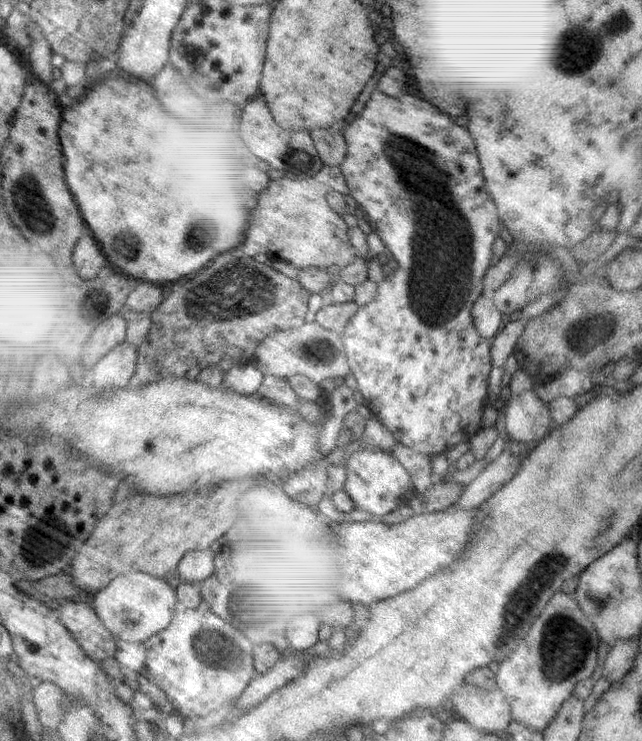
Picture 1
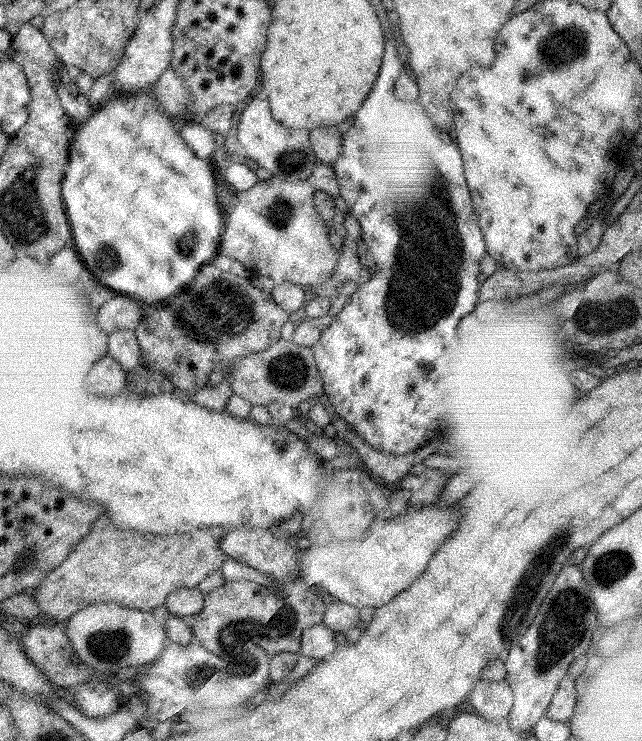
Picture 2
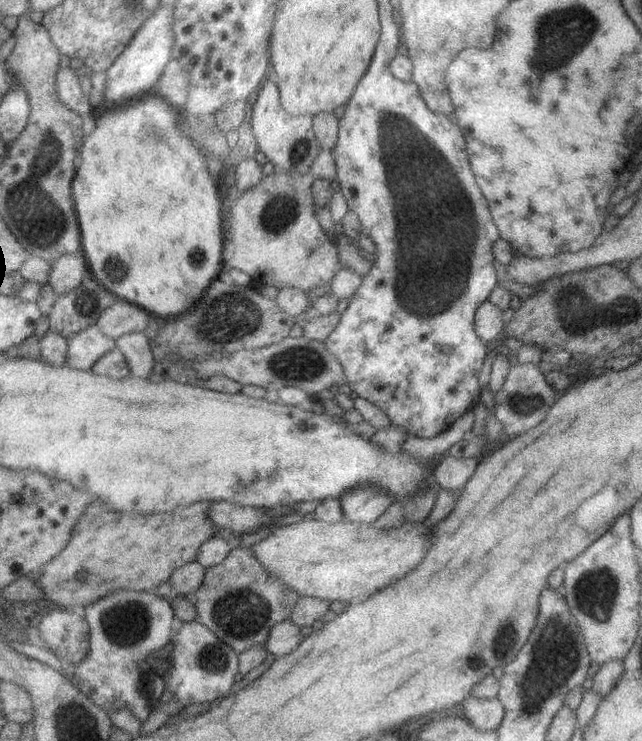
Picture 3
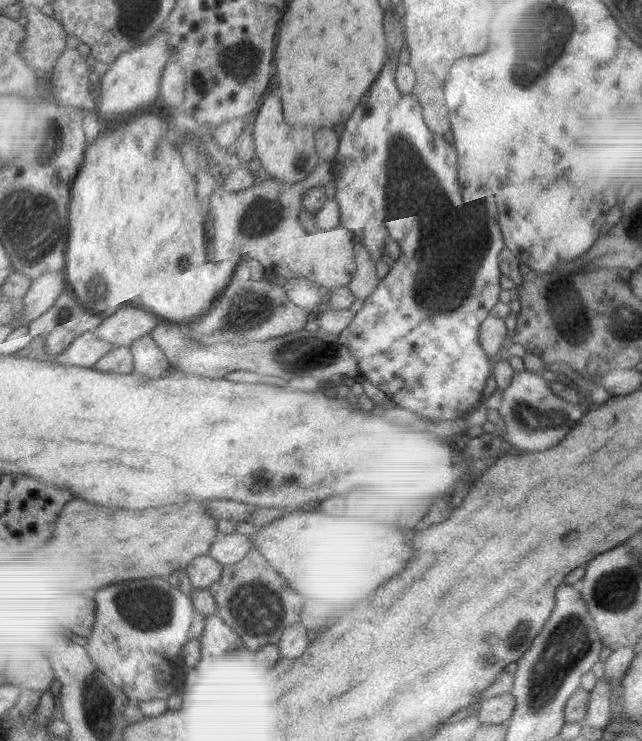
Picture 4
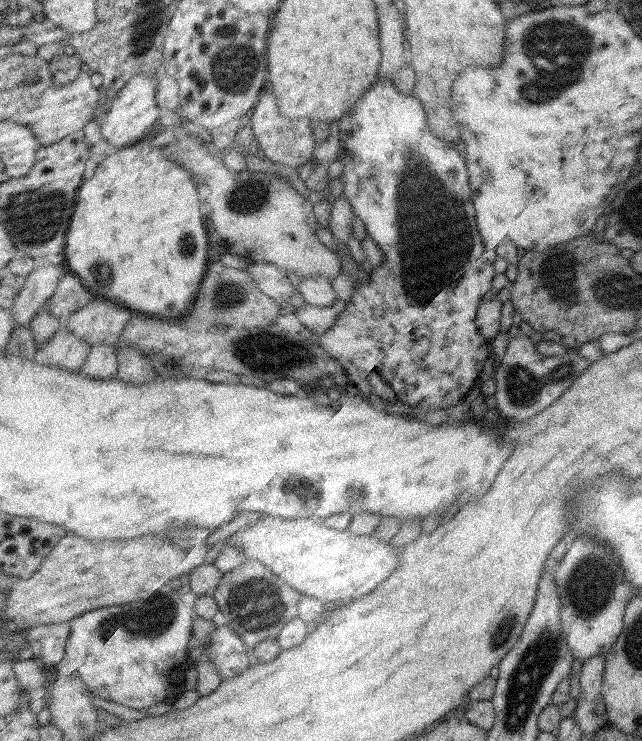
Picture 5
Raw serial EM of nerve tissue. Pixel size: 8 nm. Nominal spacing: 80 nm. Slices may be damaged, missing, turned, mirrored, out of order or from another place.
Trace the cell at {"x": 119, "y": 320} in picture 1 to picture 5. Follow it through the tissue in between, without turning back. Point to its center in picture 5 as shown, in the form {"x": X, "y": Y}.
{"x": 66, "y": 350}

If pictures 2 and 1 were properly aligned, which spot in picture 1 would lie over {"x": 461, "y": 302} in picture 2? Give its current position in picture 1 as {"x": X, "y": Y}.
{"x": 477, "y": 289}

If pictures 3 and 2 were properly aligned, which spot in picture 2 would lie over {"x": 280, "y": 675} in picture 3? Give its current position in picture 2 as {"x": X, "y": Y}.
{"x": 315, "y": 677}

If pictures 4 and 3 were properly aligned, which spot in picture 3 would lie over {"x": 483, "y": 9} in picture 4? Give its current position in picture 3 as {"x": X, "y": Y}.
{"x": 491, "y": 5}

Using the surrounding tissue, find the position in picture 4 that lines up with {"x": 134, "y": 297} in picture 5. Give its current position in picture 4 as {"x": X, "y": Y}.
{"x": 160, "y": 308}

